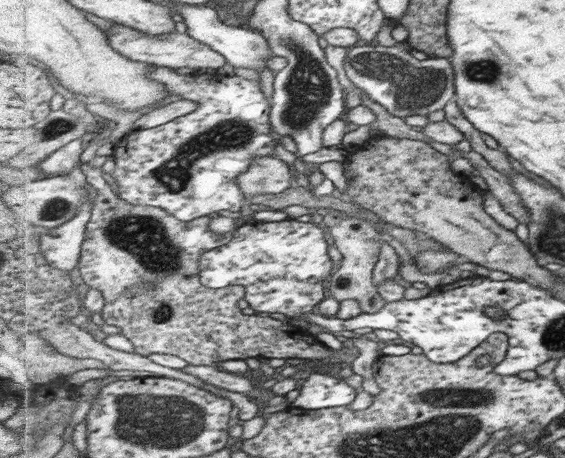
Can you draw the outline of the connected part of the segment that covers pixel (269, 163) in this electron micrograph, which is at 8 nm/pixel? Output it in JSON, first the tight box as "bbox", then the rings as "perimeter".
{"bbox":[237,156,292,197],"perimeter":[[[258,156],[248,172],[238,176],[237,184],[245,197],[279,194],[291,187],[292,168],[278,156]]]}

